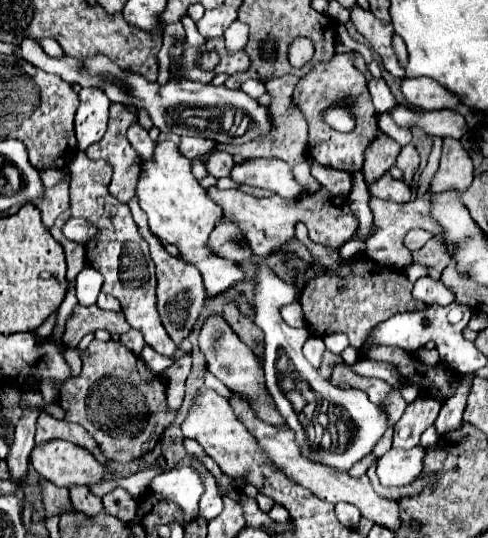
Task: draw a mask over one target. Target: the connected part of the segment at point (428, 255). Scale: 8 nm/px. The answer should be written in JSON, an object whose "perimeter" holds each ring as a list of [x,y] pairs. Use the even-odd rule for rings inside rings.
{"perimeter":[[[431,238],[423,248],[413,252],[413,264],[425,264],[429,268],[443,272],[445,266],[449,264],[447,248],[443,248],[443,244],[439,244],[439,240]]]}

